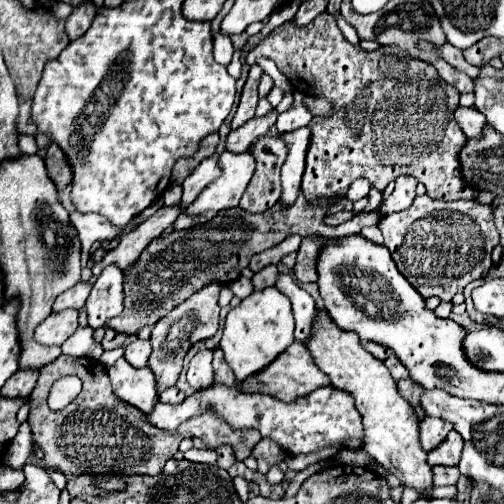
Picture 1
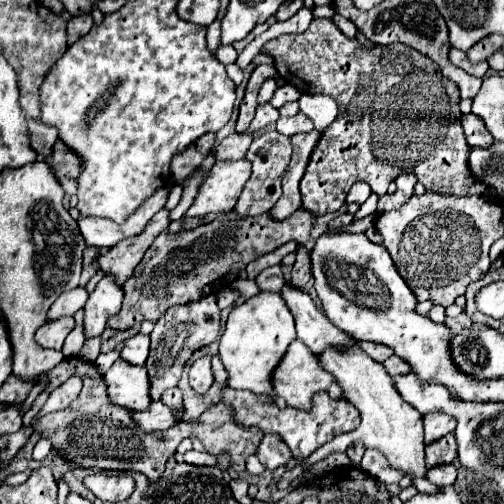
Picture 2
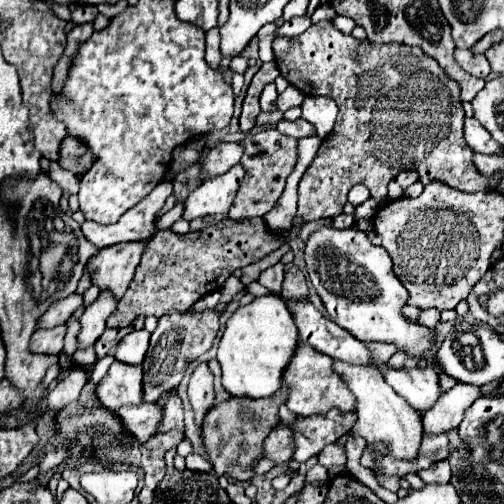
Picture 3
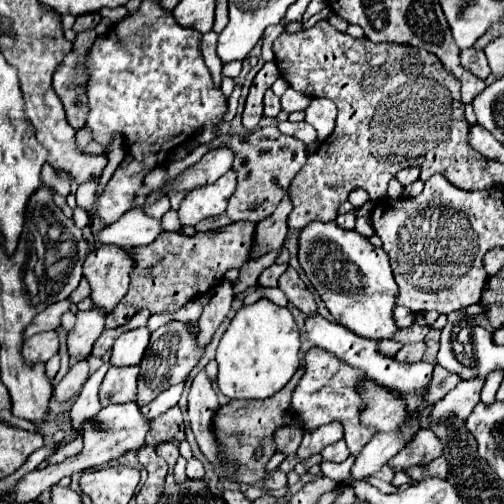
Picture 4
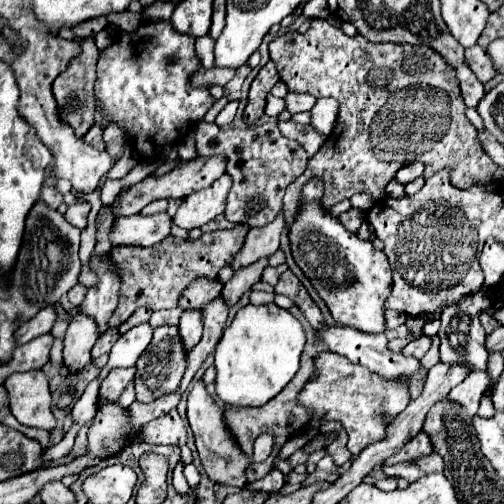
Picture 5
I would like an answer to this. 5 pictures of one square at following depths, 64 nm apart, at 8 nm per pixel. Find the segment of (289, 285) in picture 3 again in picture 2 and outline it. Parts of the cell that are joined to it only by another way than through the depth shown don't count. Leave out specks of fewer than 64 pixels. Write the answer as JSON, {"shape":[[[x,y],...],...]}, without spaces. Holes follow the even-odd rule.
{"shape":[[[298,250],[296,254],[296,262],[290,274],[290,286],[294,288],[302,288],[306,282],[310,280],[310,260],[308,260],[308,250]]]}

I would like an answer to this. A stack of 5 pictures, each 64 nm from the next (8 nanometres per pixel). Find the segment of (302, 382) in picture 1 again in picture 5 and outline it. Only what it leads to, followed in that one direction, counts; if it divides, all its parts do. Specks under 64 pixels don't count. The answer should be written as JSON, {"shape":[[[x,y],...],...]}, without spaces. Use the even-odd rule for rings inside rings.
{"shape":[[[322,352],[316,358],[316,368],[318,368],[318,376],[312,378],[298,396],[300,404],[310,406],[314,410],[314,416],[310,420],[306,434],[310,438],[314,438],[318,434],[318,426],[322,422],[338,420],[344,424],[344,428],[350,436],[348,450],[352,454],[360,454],[366,446],[370,446],[378,440],[384,440],[386,428],[396,420],[396,416],[410,402],[406,378],[386,380],[386,378],[370,372],[364,366],[348,362],[344,356],[338,356],[334,352]]]}

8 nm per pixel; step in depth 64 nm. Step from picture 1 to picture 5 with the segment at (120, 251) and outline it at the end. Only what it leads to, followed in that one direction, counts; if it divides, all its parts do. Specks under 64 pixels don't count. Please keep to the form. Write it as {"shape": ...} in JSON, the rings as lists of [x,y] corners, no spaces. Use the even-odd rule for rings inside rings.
{"shape":[[[104,256],[100,262],[90,262],[90,268],[98,276],[98,284],[86,292],[86,298],[78,306],[78,312],[94,318],[98,334],[104,334],[108,328],[108,320],[118,304],[120,278],[108,256]]]}

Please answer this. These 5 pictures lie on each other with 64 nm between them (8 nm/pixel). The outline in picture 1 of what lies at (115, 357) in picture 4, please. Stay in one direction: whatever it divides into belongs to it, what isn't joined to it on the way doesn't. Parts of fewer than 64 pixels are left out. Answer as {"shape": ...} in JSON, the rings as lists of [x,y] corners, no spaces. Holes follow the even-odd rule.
{"shape":[[[134,340],[124,348],[124,358],[134,366],[134,368],[144,368],[148,362],[152,348],[150,348],[150,340]]]}

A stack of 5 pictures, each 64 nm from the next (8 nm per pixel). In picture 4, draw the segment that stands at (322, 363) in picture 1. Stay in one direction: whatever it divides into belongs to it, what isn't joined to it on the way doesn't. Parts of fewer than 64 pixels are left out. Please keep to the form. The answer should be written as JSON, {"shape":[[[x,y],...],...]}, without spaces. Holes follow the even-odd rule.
{"shape":[[[370,380],[360,392],[366,402],[362,412],[364,424],[374,426],[378,432],[392,432],[392,428],[400,428],[400,420],[404,420],[406,412],[406,400],[392,396],[392,392]]]}

